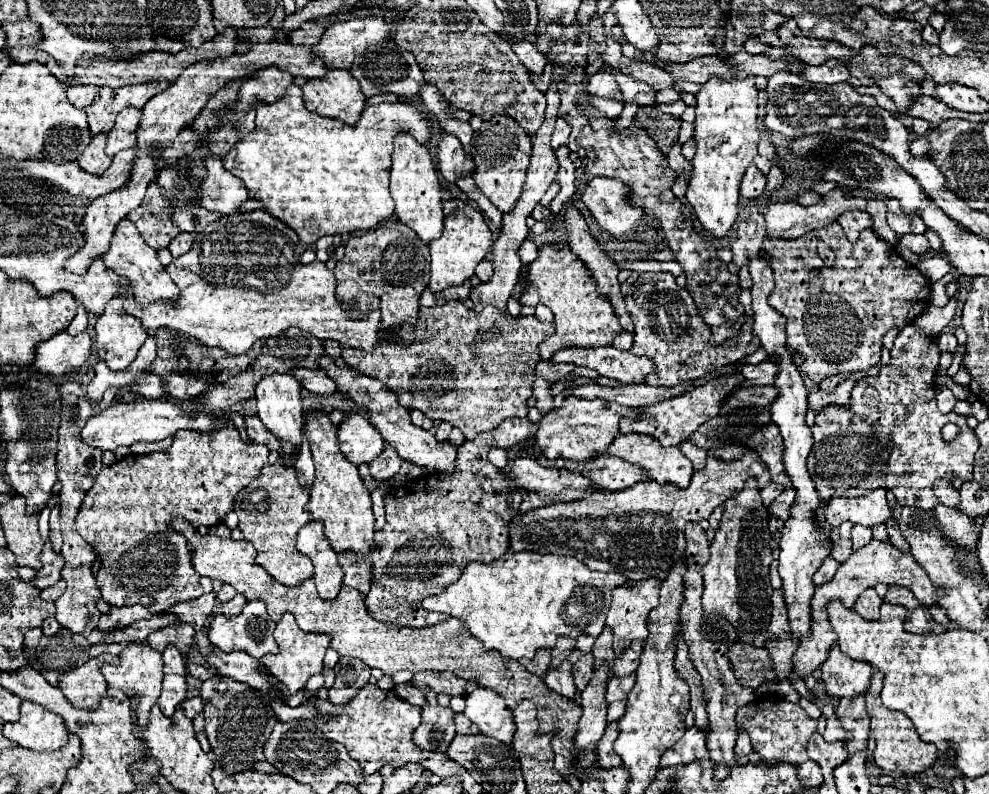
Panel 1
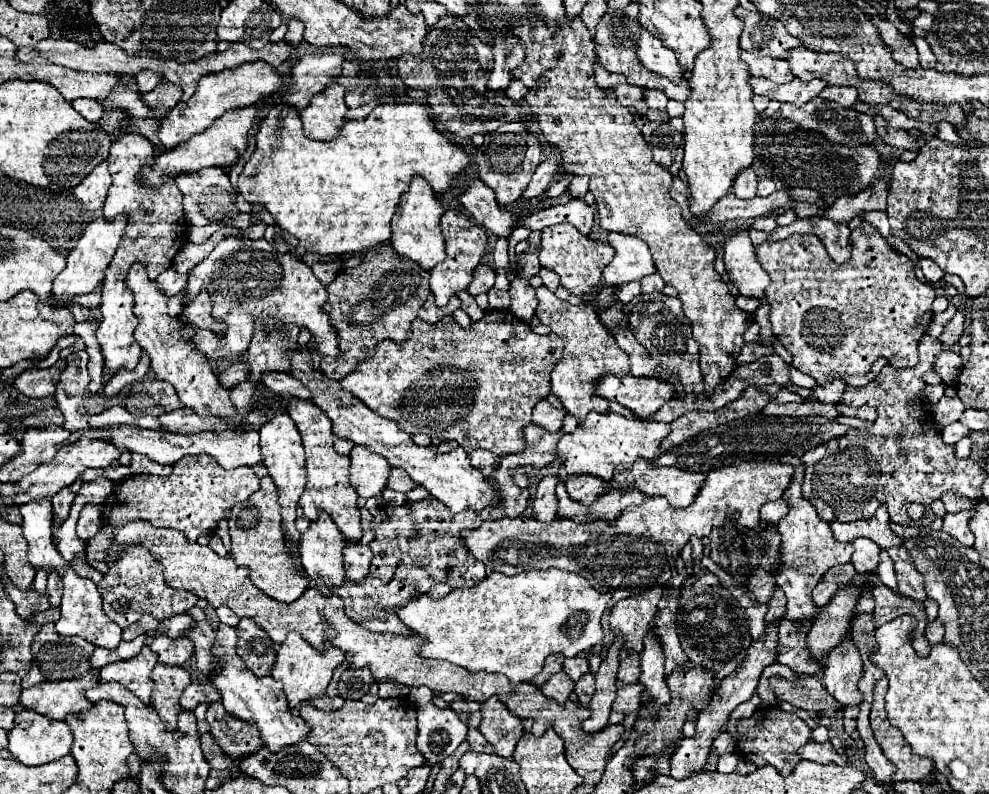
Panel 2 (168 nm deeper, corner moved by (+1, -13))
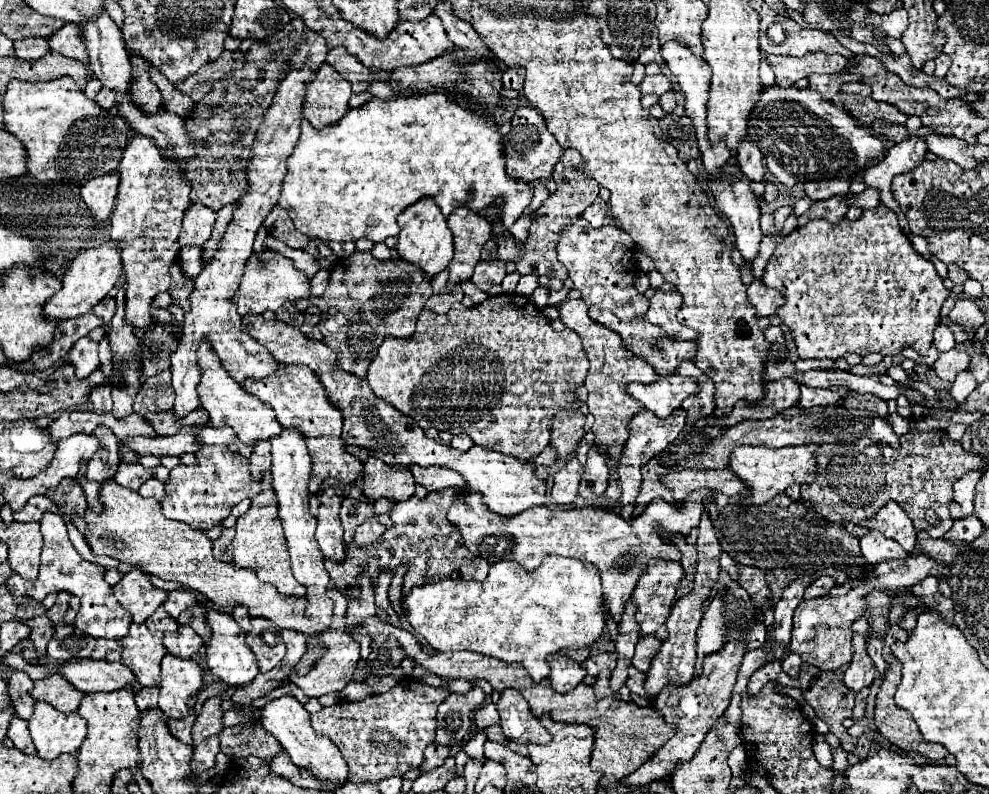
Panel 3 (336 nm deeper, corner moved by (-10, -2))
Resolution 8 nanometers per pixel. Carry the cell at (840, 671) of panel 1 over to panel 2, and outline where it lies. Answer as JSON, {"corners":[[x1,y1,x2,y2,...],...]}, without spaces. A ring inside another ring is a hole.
{"corners":[[846,639,842,641,842,645,834,647,828,655,826,655,826,663,824,663,824,687,828,689,828,693,842,705,860,705,862,701,862,693,858,691,858,681,862,677,862,659,860,653,856,649,856,645]]}

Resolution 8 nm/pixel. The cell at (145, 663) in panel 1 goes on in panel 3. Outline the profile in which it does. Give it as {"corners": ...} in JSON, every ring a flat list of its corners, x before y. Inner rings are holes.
{"corners":[[131,624,129,634,119,640,121,652,109,652,105,658,125,664,141,686,157,686,159,664,167,652,161,640,163,632,149,630,145,624]]}

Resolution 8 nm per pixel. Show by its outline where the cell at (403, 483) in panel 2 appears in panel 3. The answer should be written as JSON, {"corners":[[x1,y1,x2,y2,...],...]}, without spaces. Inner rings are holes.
{"corners":[[413,466,411,472,415,476,415,482,425,486,427,492,435,492,443,488,461,488,461,490,467,488,467,482,455,470,445,470,445,468,421,470,421,466]]}

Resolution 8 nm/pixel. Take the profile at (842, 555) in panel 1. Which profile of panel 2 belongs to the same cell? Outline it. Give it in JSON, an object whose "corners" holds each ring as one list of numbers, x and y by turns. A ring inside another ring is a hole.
{"corners":[[844,563,844,565,838,565,838,567,830,569,822,579,832,581,832,583,836,583,836,585,844,585,844,583,848,583,848,581,854,579,854,577,856,577,854,565,852,565,852,563]]}

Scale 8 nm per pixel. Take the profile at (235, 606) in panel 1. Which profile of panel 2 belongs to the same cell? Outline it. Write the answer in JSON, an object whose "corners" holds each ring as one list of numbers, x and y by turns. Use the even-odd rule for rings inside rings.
{"corners":[[220,623,216,629,214,655,222,657,222,671,210,675,210,679,222,695,222,703,226,709,230,709,230,713,242,717,244,721,254,721,262,733,264,745,270,751,280,751,286,745,294,745,308,735,308,725,304,719,290,713,286,695,282,691,282,681,276,681,274,677,256,677,248,671,244,661,236,661,236,627]]}

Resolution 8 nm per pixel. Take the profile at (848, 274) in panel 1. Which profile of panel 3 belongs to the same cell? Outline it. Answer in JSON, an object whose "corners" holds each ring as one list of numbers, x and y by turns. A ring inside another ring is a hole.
{"corners":[[883,204,873,210,863,210,861,218,855,222,843,220,833,224,827,220,813,220,793,230,777,244,767,262,763,282,785,294,787,302,777,310,777,316,791,330,799,358,837,360,847,352,857,356,867,356,871,352,893,356,905,346,925,356,933,344,933,330,941,320,939,310,951,296,935,266,915,252,909,238,899,228,897,214]]}

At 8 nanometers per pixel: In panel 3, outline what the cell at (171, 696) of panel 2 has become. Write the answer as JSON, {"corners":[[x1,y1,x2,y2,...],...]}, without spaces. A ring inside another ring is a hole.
{"corners":[[165,654,161,660,161,694,159,708,167,718,185,718,189,714,187,700,203,686,203,674,195,660,181,660]]}

